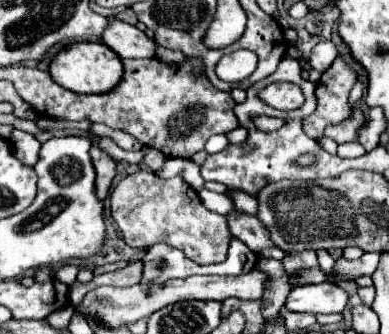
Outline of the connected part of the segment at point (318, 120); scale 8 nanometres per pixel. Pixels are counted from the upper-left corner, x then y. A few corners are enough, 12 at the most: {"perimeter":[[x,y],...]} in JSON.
{"perimeter":[[336,58],[316,84],[303,130],[320,140],[350,116],[356,74]]}

